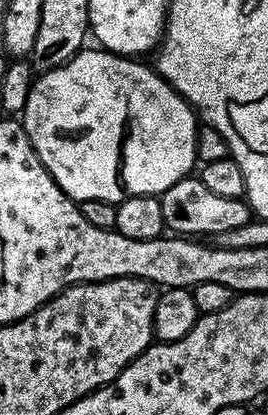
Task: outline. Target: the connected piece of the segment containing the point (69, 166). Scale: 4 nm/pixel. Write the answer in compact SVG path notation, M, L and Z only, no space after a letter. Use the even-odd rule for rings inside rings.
M88 46L70 62L33 79L22 113L24 129L56 185L74 201L105 200L117 205L131 196L159 196L197 167L197 113L158 75L155 67L140 63L144 62Z

